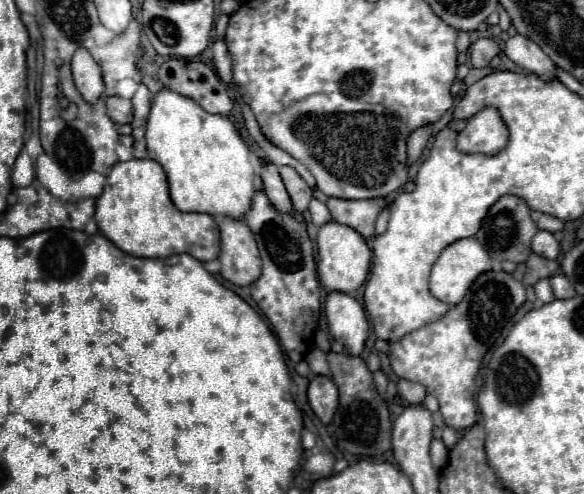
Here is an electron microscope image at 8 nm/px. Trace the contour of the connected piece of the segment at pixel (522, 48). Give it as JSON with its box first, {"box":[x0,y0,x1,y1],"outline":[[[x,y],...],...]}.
{"box":[504,35,556,81],"outline":[[[522,35],[510,37],[506,41],[504,53],[524,71],[528,71],[544,81],[556,79],[556,65],[550,61],[550,57],[546,57],[546,53],[542,53],[542,49],[538,45],[534,45],[526,37],[522,37]]]}

